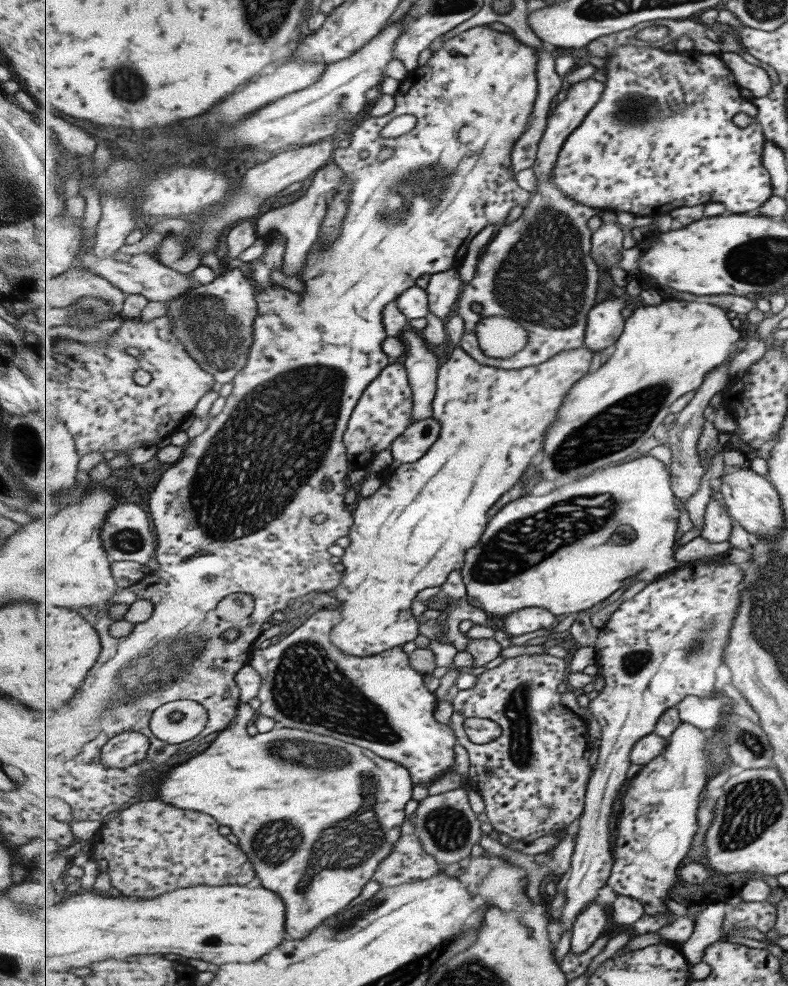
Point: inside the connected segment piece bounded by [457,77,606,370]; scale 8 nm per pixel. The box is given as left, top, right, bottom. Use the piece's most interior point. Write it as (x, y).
(549, 250)

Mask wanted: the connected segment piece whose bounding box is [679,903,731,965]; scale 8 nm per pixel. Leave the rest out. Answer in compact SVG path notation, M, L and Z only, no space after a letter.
M715 903L706 906L703 912L697 912L694 934L688 942L679 946L691 965L703 962L709 946L721 941L726 929L726 914L730 907L727 903Z

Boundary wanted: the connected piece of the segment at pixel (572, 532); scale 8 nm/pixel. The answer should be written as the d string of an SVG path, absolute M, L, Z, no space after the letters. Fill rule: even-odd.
M643 454L625 464L594 471L585 480L561 486L547 496L527 496L507 504L491 520L491 526L482 536L483 540L475 548L469 548L466 554L462 575L468 588L469 602L491 616L504 619L529 607L543 607L562 618L571 612L581 612L599 602L603 603L611 594L625 588L625 584L629 587L636 582L645 581L648 584L667 578L684 564L675 560L673 552L681 516L675 497L672 473L668 466L659 458ZM627 526L635 530L635 536L623 532ZM555 538L557 550L543 550L547 546L553 548Z

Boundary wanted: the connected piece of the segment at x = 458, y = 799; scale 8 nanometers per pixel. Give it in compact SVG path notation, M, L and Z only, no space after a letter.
M459 787L443 794L428 795L418 807L416 833L421 844L429 854L435 855L438 862L443 865L461 863L469 857L475 844L481 842L481 823L484 818L471 810L467 791Z

